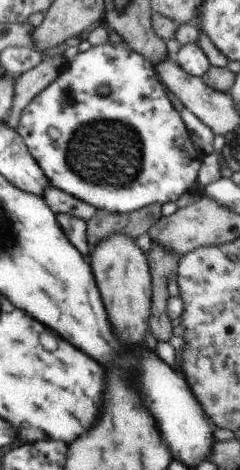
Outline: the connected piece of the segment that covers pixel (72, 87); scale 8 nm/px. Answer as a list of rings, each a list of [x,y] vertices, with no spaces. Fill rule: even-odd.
[[[113,38],[108,40],[106,44],[90,47],[84,52],[78,52],[73,60],[65,62],[59,74],[25,108],[18,131],[26,140],[31,154],[34,154],[34,157],[38,159],[39,166],[42,167],[46,177],[50,180],[51,187],[58,188],[68,195],[93,205],[97,210],[105,209],[110,213],[131,213],[145,205],[155,203],[162,205],[165,202],[175,202],[181,194],[189,192],[193,188],[195,180],[197,180],[197,170],[201,166],[201,156],[203,154],[191,144],[187,128],[183,126],[179,114],[175,112],[175,108],[167,100],[167,94],[163,92],[163,86],[157,82],[157,78],[153,74],[152,64],[138,52],[132,51],[124,42],[120,46],[112,46],[111,44],[115,41],[116,38]],[[99,86],[107,86],[108,91],[104,95],[98,93],[97,88]]]

